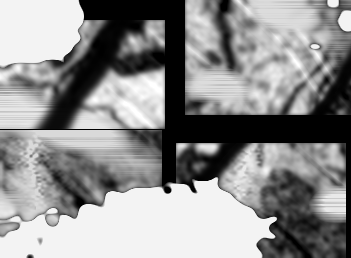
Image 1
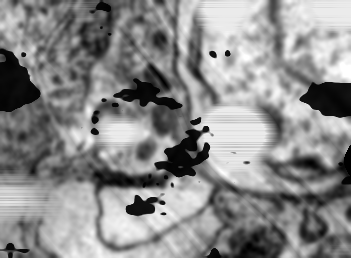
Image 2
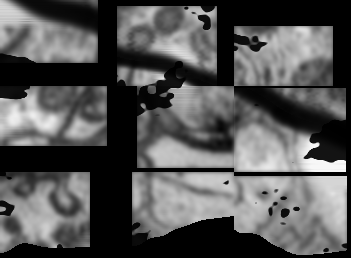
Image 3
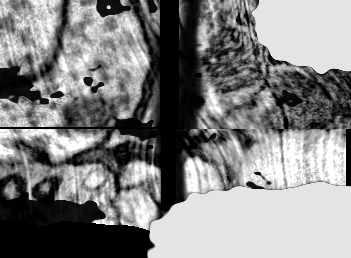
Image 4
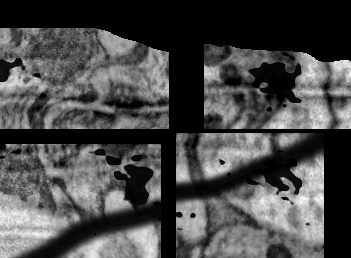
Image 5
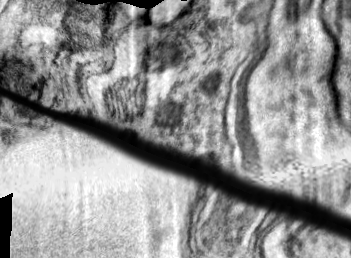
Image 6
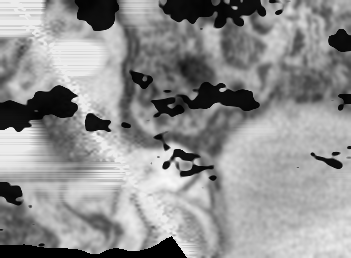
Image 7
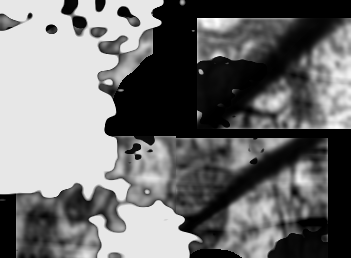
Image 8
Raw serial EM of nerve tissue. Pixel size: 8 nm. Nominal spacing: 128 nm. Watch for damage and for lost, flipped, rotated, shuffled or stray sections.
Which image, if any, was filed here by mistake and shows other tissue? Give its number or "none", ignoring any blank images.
8

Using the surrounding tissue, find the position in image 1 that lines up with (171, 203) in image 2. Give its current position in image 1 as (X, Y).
(108, 93)

